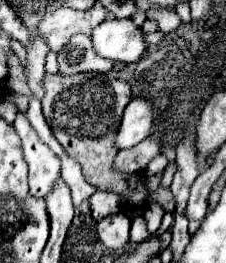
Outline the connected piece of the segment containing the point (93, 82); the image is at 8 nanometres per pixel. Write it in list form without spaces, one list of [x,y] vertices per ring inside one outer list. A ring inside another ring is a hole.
[[[58,72],[44,76],[44,88],[46,88],[46,96],[42,100],[44,118],[50,130],[54,132],[56,140],[66,150],[66,154],[82,166],[82,174],[92,186],[96,186],[98,190],[118,194],[126,212],[144,208],[152,200],[158,202],[166,212],[174,212],[176,200],[168,188],[158,186],[152,192],[148,186],[148,176],[144,172],[124,174],[112,168],[114,158],[118,154],[116,134],[122,122],[122,112],[132,100],[132,90],[128,82],[110,80],[106,74],[94,72],[82,72],[74,76],[64,76]]]

